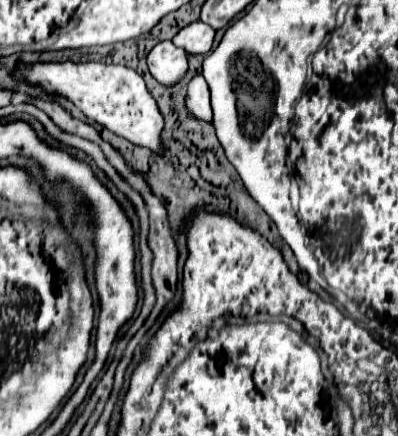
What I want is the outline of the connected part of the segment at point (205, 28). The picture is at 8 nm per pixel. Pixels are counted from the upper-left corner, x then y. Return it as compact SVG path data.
M192 22L186 28L182 28L174 36L174 44L184 48L188 54L208 54L214 44L214 30L204 22Z

